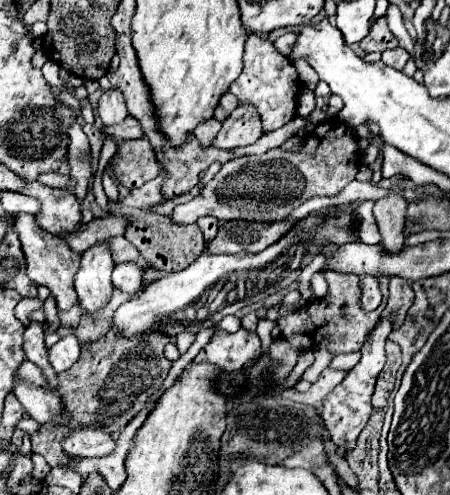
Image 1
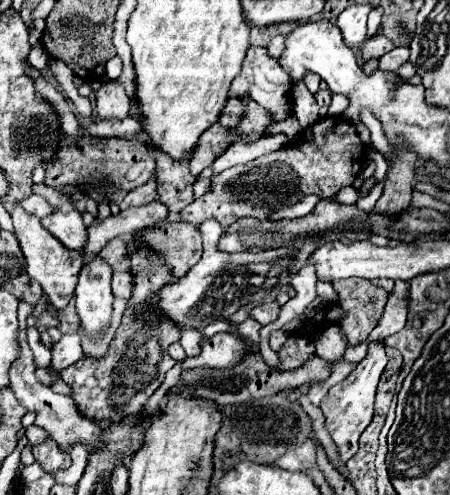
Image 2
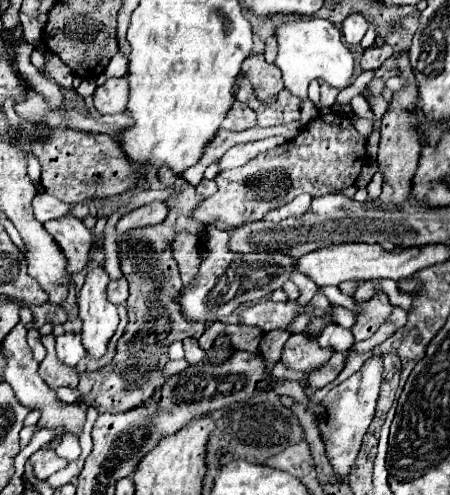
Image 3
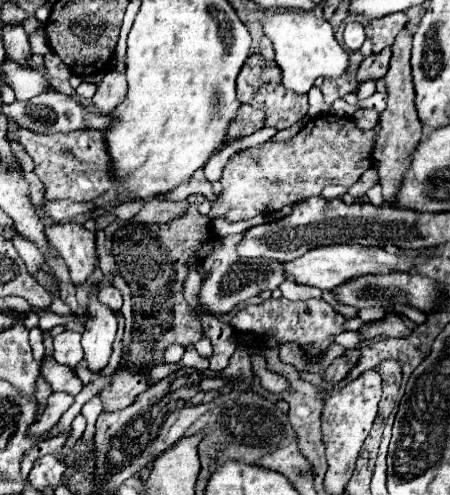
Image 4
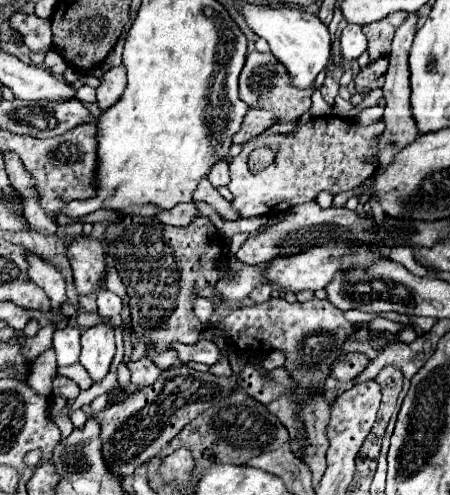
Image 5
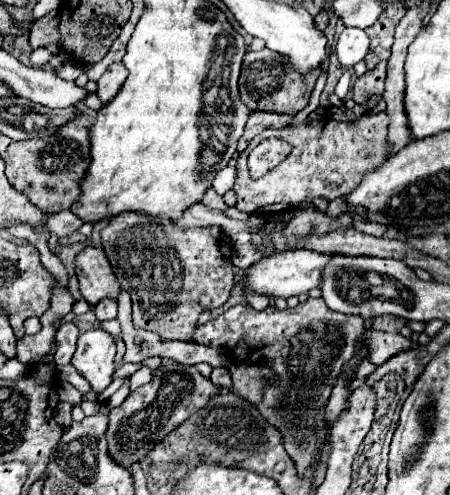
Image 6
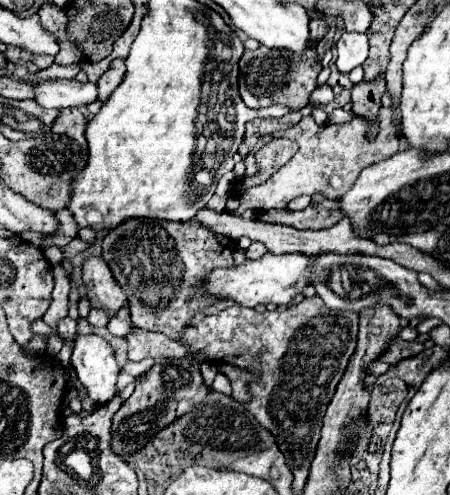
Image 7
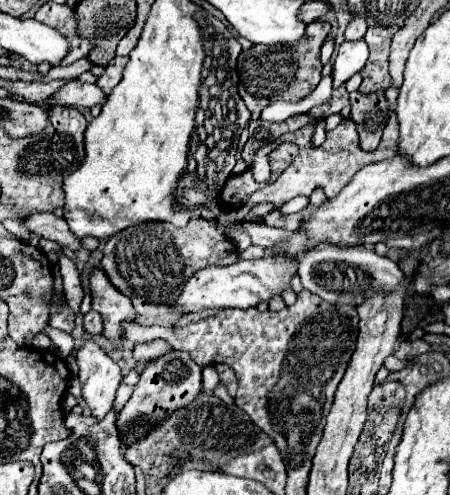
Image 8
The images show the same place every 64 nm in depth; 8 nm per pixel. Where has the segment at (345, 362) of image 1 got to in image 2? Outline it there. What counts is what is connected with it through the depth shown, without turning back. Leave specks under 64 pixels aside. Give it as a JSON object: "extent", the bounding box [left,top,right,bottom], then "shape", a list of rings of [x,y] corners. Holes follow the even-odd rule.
{"extent":[342,342,368,364],"shape":[[[364,342],[364,344],[360,344],[360,346],[354,346],[354,348],[348,348],[348,350],[344,352],[342,360],[344,360],[344,362],[350,362],[350,364],[358,364],[358,362],[366,356],[366,346],[368,346],[368,342]]]}

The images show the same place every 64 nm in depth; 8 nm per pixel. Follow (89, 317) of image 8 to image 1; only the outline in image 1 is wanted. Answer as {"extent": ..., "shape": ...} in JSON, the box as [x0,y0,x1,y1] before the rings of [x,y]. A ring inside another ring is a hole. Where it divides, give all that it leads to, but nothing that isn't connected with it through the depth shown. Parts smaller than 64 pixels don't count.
{"extent":[112,262,144,294],"shape":[[[120,262],[114,266],[112,272],[112,282],[116,288],[130,292],[130,294],[138,294],[144,286],[144,268],[136,262]]]}

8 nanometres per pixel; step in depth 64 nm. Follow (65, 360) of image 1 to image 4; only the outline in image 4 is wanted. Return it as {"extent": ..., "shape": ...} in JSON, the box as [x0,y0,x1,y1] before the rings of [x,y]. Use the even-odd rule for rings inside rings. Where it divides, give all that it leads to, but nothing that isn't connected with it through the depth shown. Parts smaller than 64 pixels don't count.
{"extent":[54,330,84,368],"shape":[[[64,330],[62,334],[58,334],[54,338],[54,358],[60,364],[74,368],[84,358],[82,346],[80,346],[80,334],[70,330]]]}

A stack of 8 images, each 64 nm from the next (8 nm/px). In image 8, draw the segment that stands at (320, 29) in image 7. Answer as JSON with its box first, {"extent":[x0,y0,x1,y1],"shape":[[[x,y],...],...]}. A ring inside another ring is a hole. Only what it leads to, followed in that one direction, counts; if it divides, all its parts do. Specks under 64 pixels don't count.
{"extent":[238,20,330,118],"shape":[[[316,20],[308,26],[304,40],[300,40],[298,44],[278,46],[278,48],[268,48],[264,44],[256,44],[250,50],[242,50],[242,54],[238,58],[238,76],[240,76],[238,92],[254,118],[260,116],[260,110],[264,106],[278,102],[278,100],[300,102],[318,86],[318,82],[320,82],[318,66],[322,72],[322,62],[318,64],[318,60],[320,60],[318,54],[320,54],[320,46],[326,40],[328,32],[330,32],[330,24]]]}

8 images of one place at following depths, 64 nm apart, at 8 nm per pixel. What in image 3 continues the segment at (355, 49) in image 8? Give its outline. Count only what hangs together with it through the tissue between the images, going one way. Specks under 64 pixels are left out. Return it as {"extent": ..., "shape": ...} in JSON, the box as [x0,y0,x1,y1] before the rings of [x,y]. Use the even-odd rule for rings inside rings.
{"extent":[342,12,368,46],"shape":[[[362,12],[348,14],[344,18],[344,22],[342,22],[342,34],[344,34],[346,44],[358,46],[360,40],[364,38],[364,34],[366,34],[366,28],[368,28],[368,22],[366,22],[366,18],[364,18]]]}

